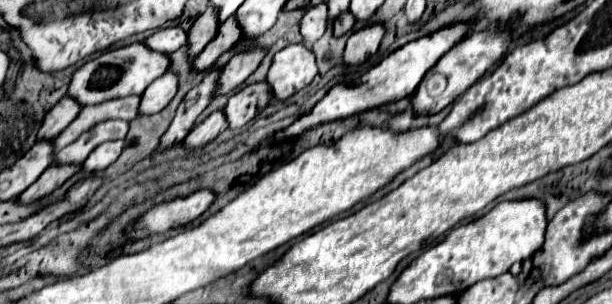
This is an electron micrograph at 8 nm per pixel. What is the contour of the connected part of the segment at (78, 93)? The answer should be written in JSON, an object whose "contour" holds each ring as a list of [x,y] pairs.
{"contour":[[[129,44],[117,50],[103,52],[99,58],[89,60],[79,70],[75,70],[67,96],[77,100],[81,106],[93,106],[93,104],[101,104],[105,100],[113,100],[129,94],[143,94],[143,90],[155,78],[165,74],[167,66],[169,66],[167,54],[153,52],[145,44]]]}

